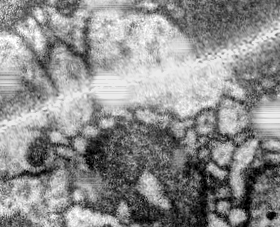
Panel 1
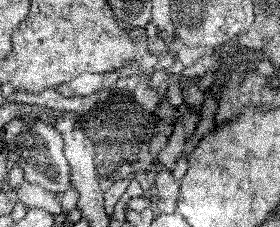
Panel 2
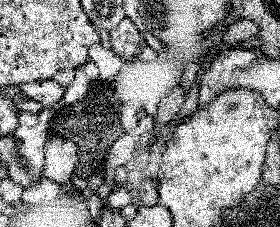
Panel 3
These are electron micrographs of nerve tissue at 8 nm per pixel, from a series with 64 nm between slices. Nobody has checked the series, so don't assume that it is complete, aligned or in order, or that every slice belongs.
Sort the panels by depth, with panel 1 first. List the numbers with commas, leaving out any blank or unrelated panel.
1, 3, 2

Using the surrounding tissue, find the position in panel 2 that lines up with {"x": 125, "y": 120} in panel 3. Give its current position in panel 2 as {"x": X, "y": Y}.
{"x": 147, "y": 125}

